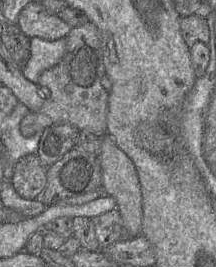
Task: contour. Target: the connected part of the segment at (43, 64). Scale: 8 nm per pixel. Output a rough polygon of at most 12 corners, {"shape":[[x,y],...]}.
{"shape":[[30,38],[21,69],[37,84],[66,52],[66,39]]}

